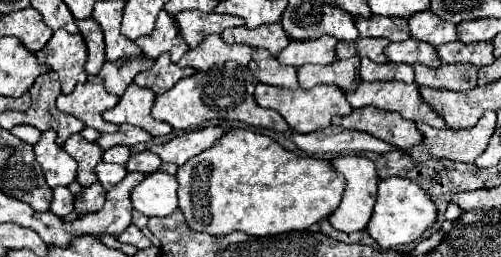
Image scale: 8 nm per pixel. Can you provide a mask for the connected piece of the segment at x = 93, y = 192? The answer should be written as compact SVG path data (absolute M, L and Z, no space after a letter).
M96 181L94 185L90 185L90 187L84 189L84 195L82 197L76 197L76 209L74 209L74 213L68 214L63 219L65 221L73 221L78 218L78 213L82 213L82 211L96 213L104 203L106 203L106 191Z

